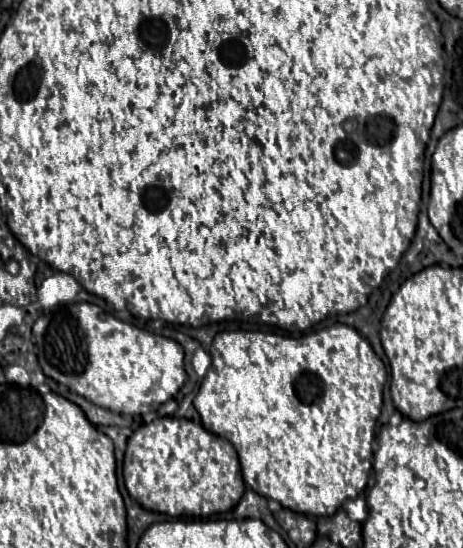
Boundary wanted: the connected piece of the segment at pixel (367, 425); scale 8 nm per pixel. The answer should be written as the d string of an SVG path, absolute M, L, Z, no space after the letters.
M335 323L300 338L248 330L220 332L210 346L210 356L212 368L200 384L194 408L208 432L226 438L236 448L242 478L250 489L296 514L314 516L334 516L344 500L364 492L372 468L372 440L382 408L386 368L354 328Z

